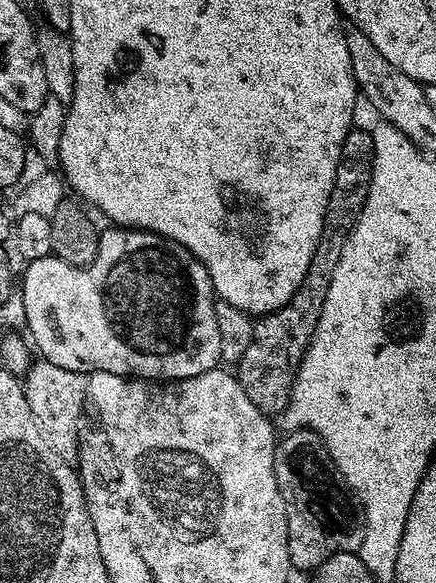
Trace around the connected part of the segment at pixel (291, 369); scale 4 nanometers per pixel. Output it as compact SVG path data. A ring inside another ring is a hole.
M351 130L346 136L342 161L336 170L336 182L328 198L326 225L316 246L316 254L312 254L312 266L306 275L305 285L291 298L289 304L269 312L255 323L252 342L238 359L236 375L261 412L280 414L285 410L294 385L294 376L298 373L298 364L304 358L310 338L314 335L316 322L320 322L320 310L324 306L332 274L340 262L340 250L344 250L344 242L354 229L354 223L360 218L368 198L373 173L374 137L369 131L366 132Z

